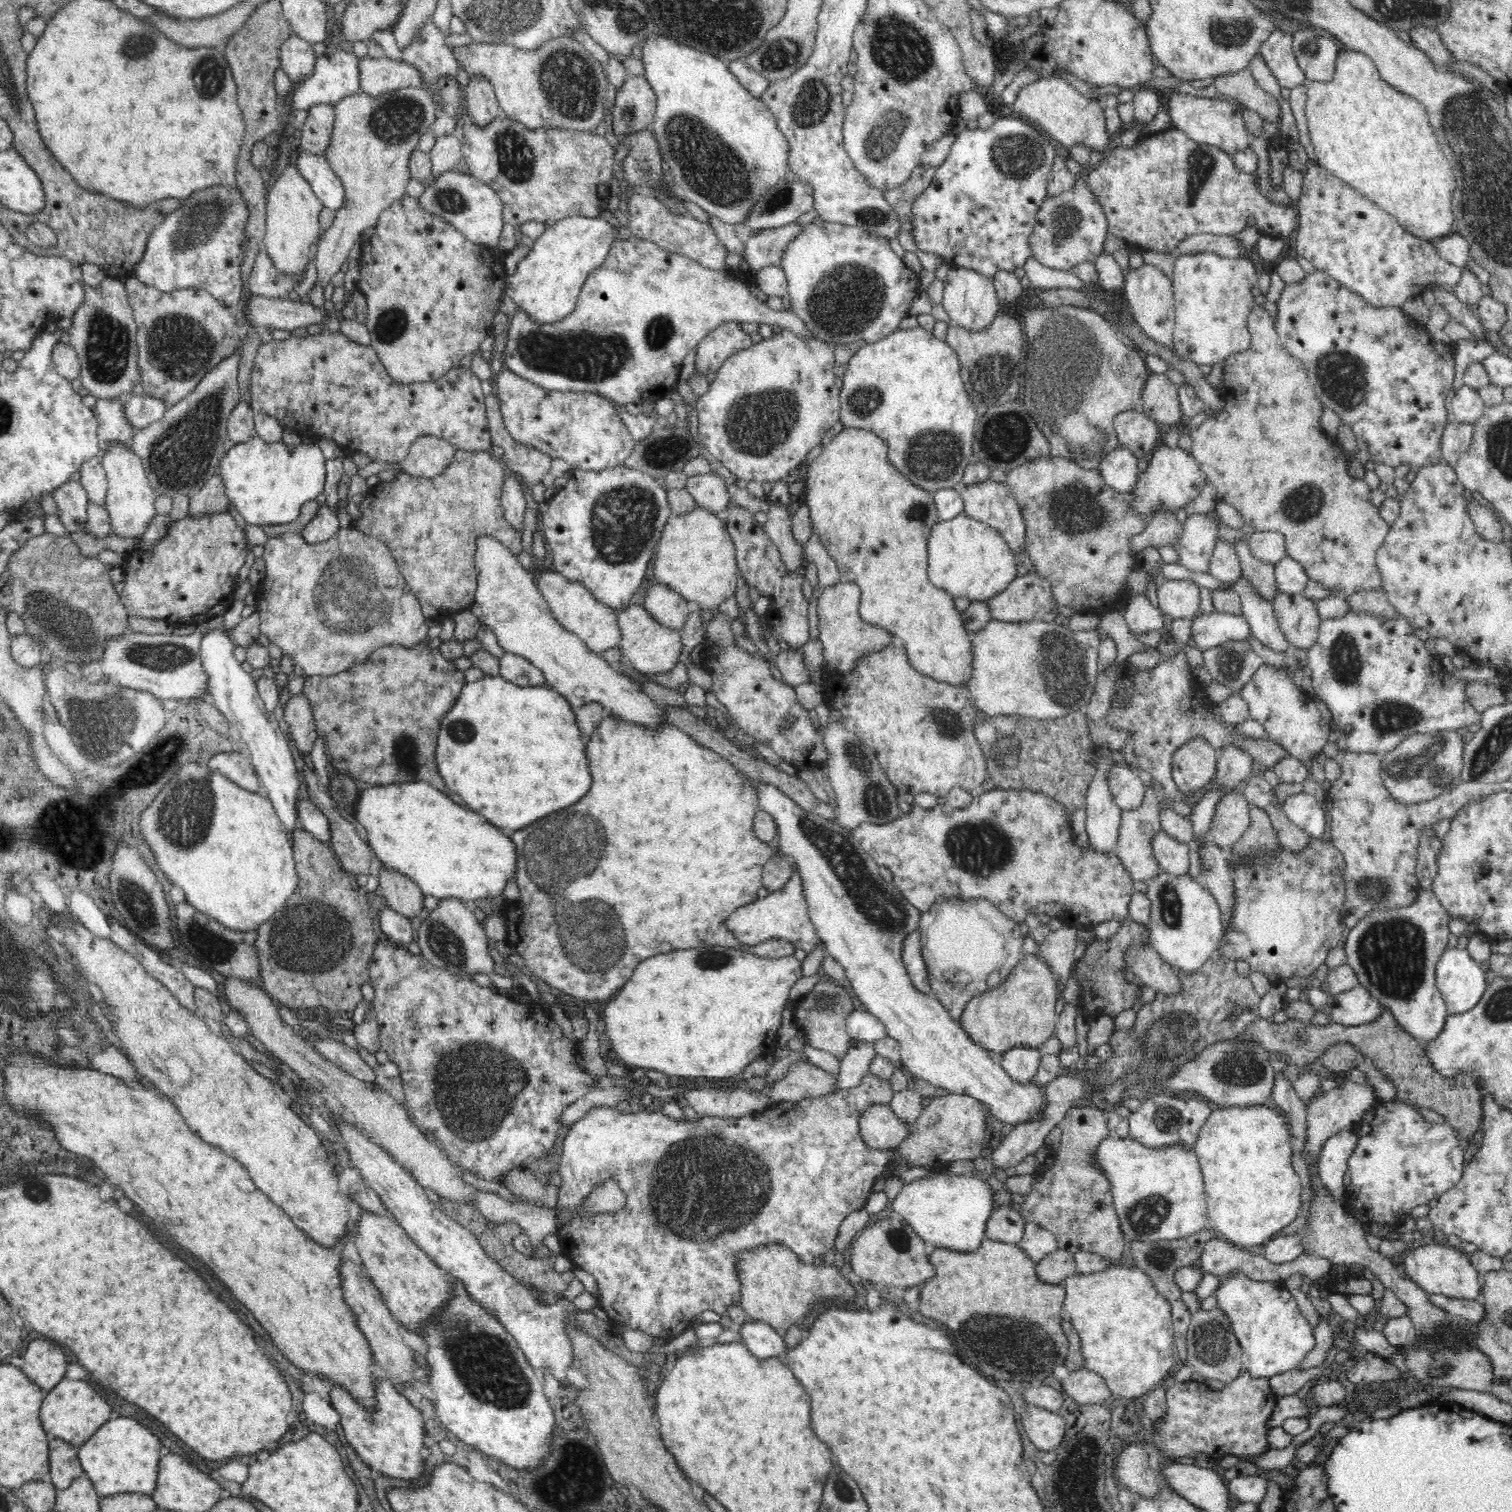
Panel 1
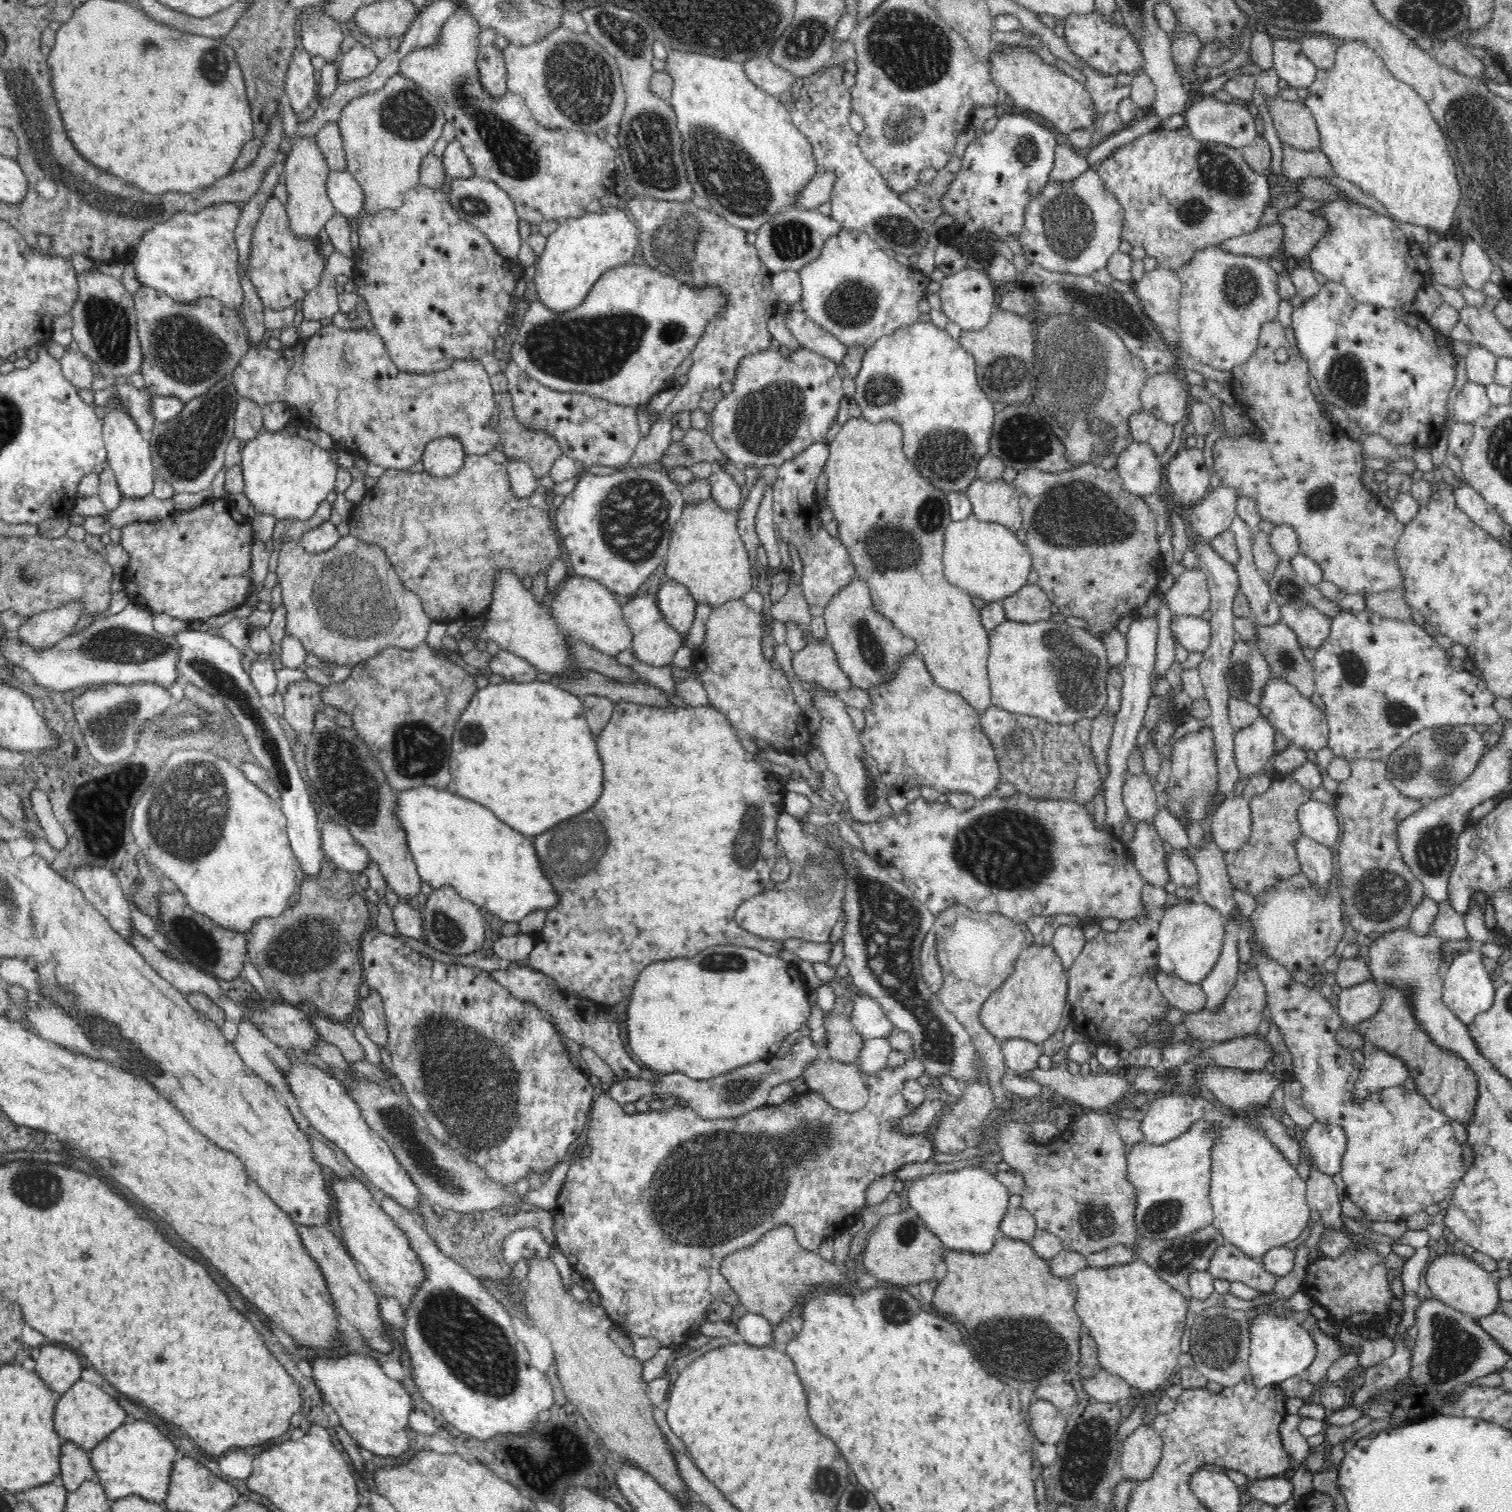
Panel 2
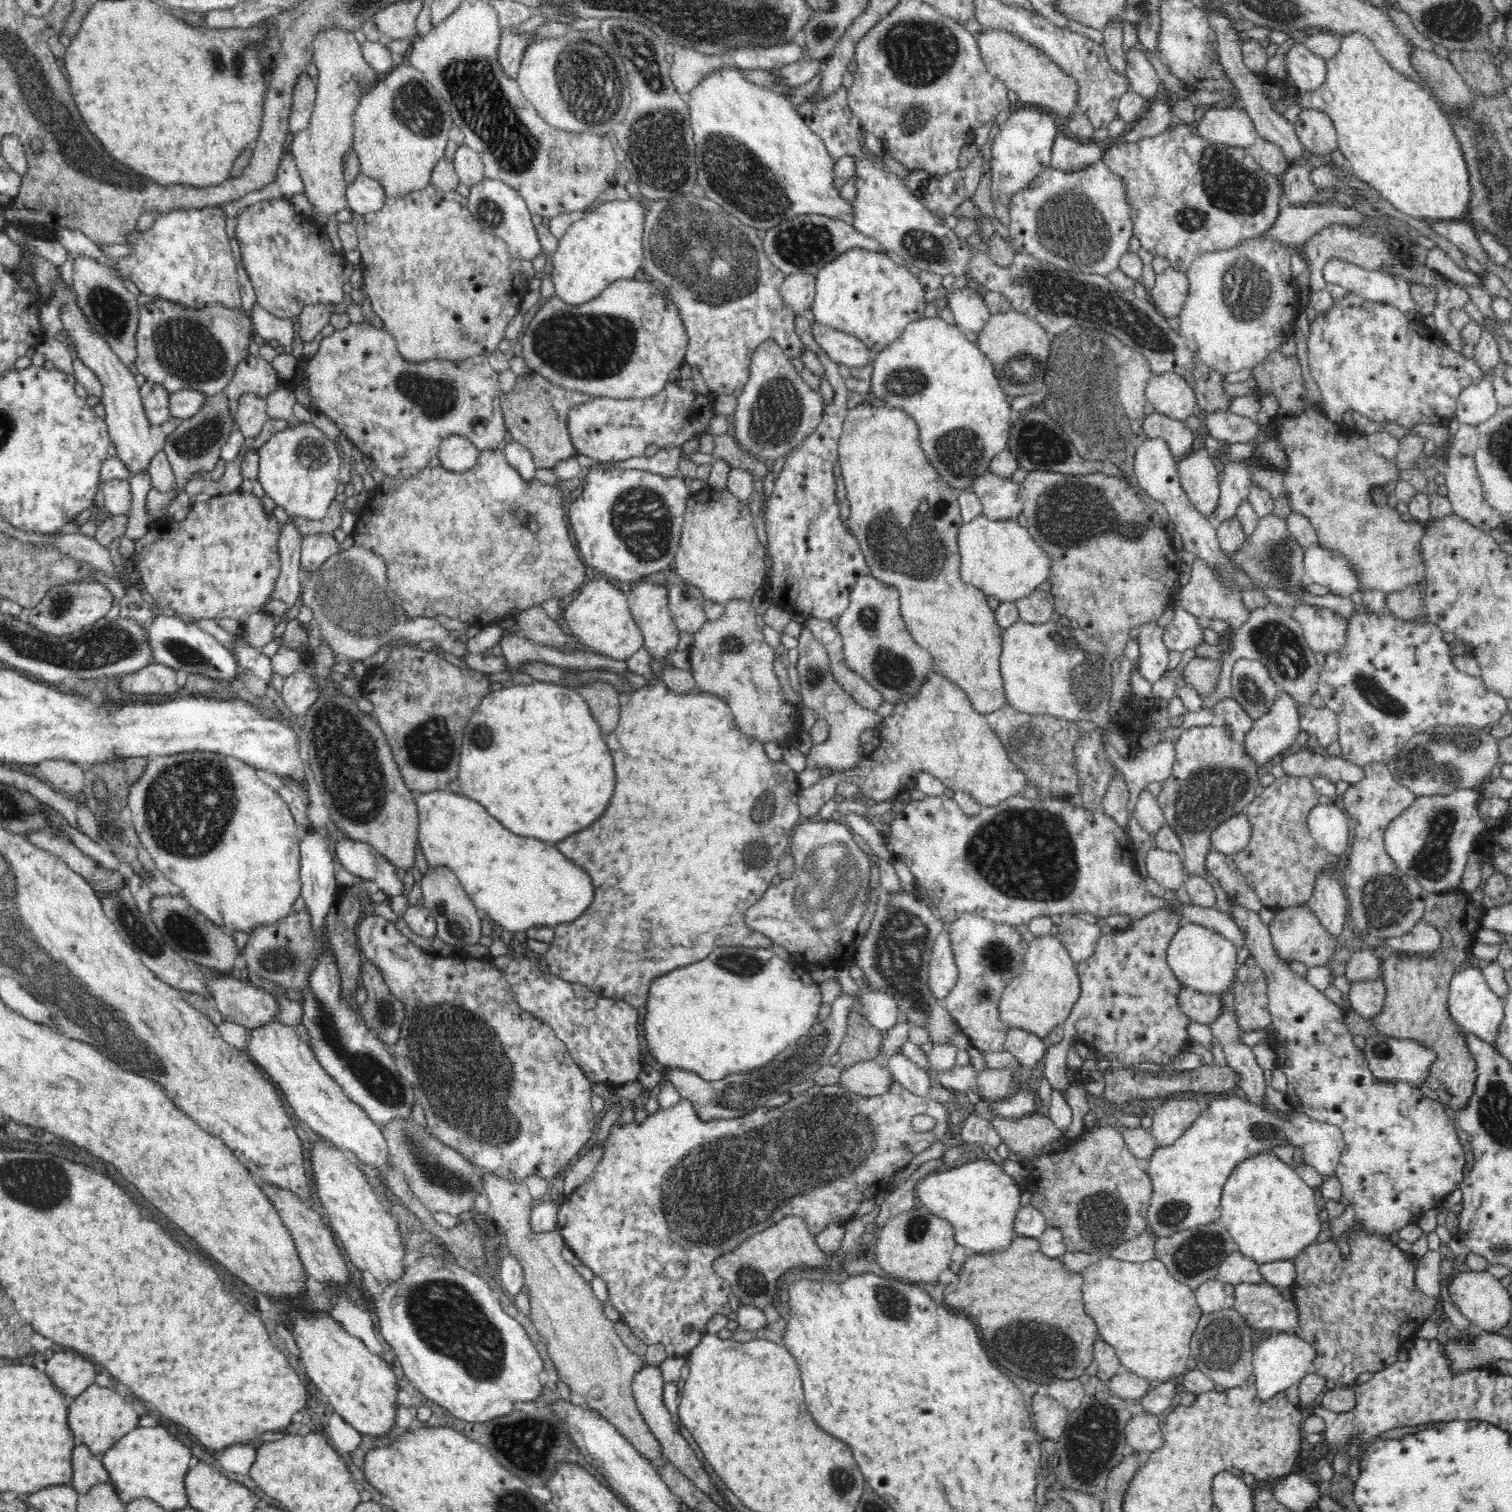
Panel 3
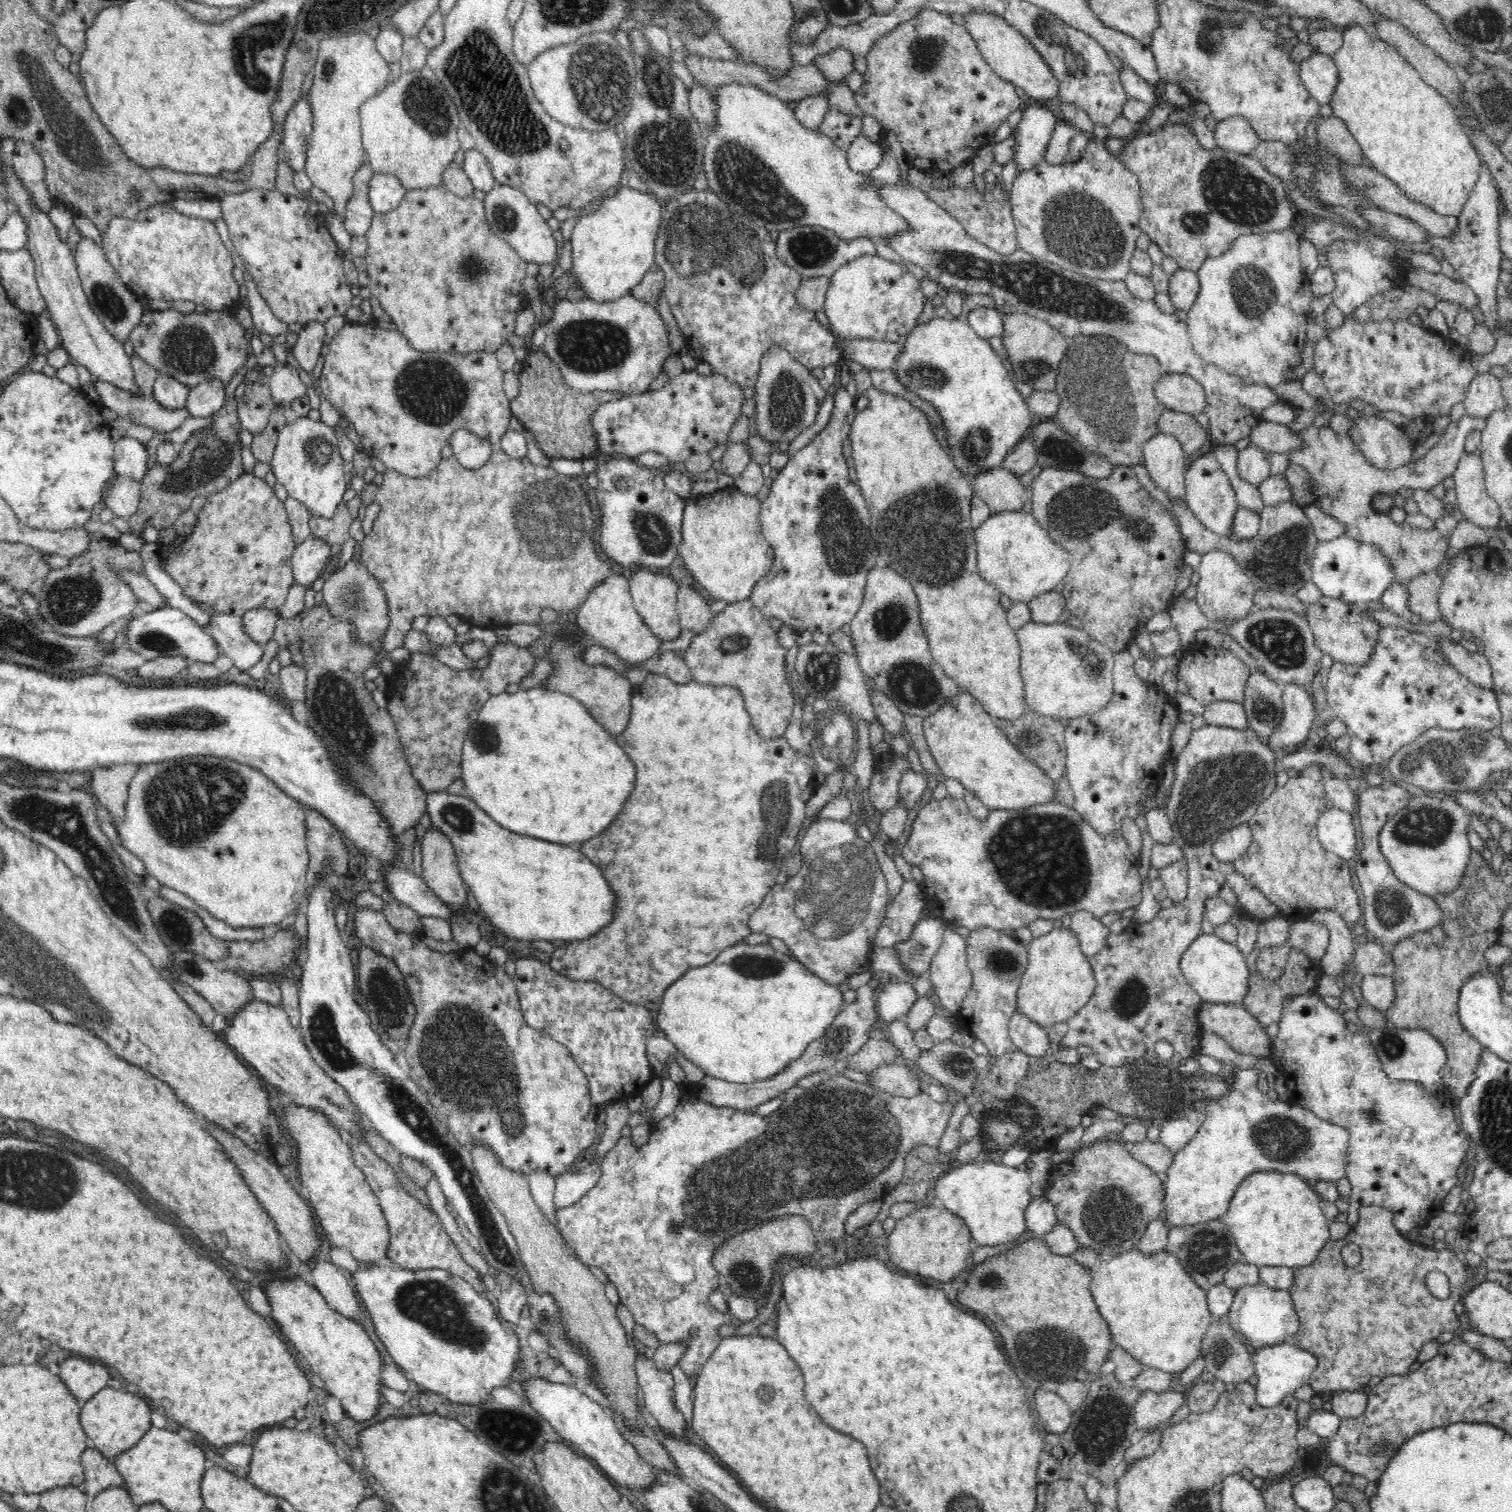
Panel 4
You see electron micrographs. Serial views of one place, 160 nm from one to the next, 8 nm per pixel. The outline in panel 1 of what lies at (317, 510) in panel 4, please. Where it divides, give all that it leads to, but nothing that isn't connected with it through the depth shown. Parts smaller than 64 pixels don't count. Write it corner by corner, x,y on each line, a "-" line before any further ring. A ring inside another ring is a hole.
256,436
244,443
236,443
220,462
217,474
221,476
229,505
235,504
248,524
260,524
260,526
283,524
285,526
300,516
300,508
306,502
315,500
325,490
327,459
315,444
297,443
295,447
290,448
283,442
267,444
262,438

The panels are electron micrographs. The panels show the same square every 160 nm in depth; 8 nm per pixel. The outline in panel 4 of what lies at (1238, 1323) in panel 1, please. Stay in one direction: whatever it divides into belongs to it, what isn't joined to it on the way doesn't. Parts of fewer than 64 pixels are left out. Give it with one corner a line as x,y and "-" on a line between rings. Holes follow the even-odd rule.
1290,1340
1253,1351
1252,1360
1255,1364
1255,1375
1258,1377
1255,1398
1258,1405
1263,1408
1276,1407
1276,1404
1281,1404
1285,1397
1293,1396
1296,1390
1311,1381
1311,1376
1317,1367
1317,1358
1313,1352
1294,1346

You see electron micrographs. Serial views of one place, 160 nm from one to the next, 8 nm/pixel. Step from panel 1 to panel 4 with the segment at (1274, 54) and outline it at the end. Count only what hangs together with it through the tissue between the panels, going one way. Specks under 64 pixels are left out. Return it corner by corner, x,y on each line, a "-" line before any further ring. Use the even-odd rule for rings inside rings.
1316,52
1300,62
1300,79
1320,106
1330,104
1339,84
1339,70
1330,55

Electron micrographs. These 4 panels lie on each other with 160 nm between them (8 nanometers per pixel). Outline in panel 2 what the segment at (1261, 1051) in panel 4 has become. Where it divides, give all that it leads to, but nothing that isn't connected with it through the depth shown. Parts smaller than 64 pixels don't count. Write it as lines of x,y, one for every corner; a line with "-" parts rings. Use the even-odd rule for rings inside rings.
1157,972
1158,989
1171,1006
1184,1012
1198,1012
1206,1006
1206,993
1200,984
1190,984
1175,975

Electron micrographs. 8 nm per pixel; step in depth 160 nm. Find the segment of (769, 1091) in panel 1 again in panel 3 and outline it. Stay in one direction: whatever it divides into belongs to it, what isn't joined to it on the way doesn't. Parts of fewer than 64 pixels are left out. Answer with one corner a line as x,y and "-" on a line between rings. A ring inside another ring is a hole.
872,1059
841,1069
838,1085
842,1089
852,1091
860,1096
880,1096
880,1094
888,1092
892,1078
893,1076
885,1064

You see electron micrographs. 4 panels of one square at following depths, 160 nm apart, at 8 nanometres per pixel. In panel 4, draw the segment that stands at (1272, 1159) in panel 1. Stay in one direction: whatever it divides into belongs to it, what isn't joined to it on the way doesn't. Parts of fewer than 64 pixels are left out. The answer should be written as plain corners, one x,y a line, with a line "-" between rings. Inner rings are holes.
1275,1170
1254,1172
1247,1176
1240,1187
1236,1188
1228,1212
1220,1219
1232,1233
1239,1251
1243,1254
1244,1262
1257,1267
1284,1266
1293,1269
1296,1266
1310,1266
1330,1239
1328,1231
1330,1222
1320,1209
1319,1202
1320,1198
1313,1188
1296,1174
1282,1174

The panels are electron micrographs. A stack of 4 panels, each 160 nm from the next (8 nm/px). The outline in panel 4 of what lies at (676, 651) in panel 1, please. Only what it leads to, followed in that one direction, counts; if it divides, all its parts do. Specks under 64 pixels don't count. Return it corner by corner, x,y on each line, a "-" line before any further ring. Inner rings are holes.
643,568
630,571
628,577
630,594
632,595
635,609
644,619
644,623
662,639
664,644
675,639
682,629
677,611
676,594
678,594
678,584
676,581
667,576
664,571

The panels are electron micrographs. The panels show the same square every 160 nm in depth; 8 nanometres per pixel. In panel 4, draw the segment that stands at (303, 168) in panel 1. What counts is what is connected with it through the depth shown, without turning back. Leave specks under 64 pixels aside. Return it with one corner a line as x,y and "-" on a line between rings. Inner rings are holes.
375,172
368,185
368,201
375,213
381,214
396,210
408,190
392,173

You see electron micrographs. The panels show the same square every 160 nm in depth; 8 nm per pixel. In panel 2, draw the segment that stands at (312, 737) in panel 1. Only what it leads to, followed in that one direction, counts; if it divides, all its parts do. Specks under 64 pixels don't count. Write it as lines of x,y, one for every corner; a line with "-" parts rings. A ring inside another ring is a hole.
299,679
291,682
284,697
283,718
296,730
300,740
310,734
315,723
315,714
320,709
320,690
323,686
320,683
308,679

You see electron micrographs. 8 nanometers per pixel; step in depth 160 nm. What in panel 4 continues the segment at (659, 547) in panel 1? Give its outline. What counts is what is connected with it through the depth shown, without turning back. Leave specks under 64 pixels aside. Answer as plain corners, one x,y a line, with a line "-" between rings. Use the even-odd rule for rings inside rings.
735,486
710,495
692,497
685,504
681,526
680,559
690,570
693,579
710,594
713,600
736,603
751,595
757,580
766,576
775,558
773,548
761,531
761,501
763,495
750,496
739,492

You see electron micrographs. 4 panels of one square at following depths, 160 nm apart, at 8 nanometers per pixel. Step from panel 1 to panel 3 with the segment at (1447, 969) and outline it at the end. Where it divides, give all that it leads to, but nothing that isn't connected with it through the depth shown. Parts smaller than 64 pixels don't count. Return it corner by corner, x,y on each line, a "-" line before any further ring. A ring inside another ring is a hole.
1473,965
1468,969
1458,970
1451,979
1448,996
1448,1012
1459,1026
1466,1031
1493,1045
1497,1040
1497,1029
1504,1020
1504,1000
1488,987
1481,970

